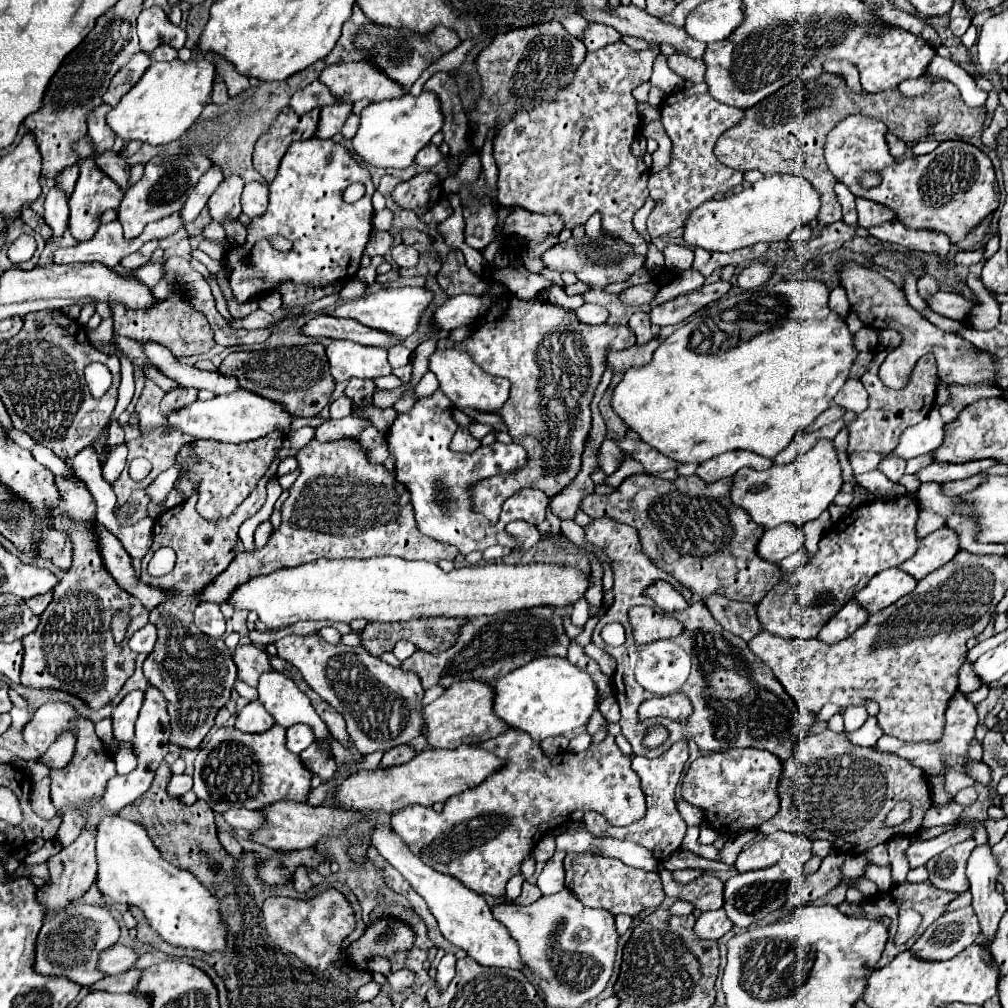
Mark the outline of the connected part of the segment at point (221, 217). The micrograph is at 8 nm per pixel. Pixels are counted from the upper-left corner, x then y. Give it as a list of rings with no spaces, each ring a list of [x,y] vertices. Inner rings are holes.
[[[228,178],[224,180],[216,192],[208,200],[208,212],[210,218],[224,224],[226,220],[236,222],[240,218],[240,194],[242,194],[244,182],[242,178]]]

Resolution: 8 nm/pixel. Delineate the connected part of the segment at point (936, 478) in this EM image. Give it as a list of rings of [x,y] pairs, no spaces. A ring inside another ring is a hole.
[[[978,460],[978,462],[968,462],[968,464],[930,464],[922,470],[918,470],[914,476],[920,482],[948,482],[948,480],[960,480],[978,474],[980,470],[986,470],[994,466],[996,462],[990,460]]]

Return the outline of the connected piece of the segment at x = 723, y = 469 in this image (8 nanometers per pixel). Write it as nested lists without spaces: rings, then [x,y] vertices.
[[[734,450],[730,454],[720,454],[720,456],[714,456],[706,462],[702,462],[696,470],[696,474],[712,484],[716,480],[722,480],[722,478],[730,478],[734,476],[740,468],[752,468],[752,470],[766,470],[772,466],[772,460],[768,458],[758,458],[758,454],[750,454],[748,450]]]

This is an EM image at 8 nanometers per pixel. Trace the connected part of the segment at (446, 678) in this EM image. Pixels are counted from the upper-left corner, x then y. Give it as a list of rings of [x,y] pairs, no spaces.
[[[540,606],[514,614],[494,614],[494,618],[468,618],[462,626],[458,642],[450,650],[442,654],[426,654],[422,650],[416,650],[408,660],[402,662],[402,670],[418,674],[424,690],[434,684],[450,688],[458,680],[480,680],[490,686],[498,678],[506,676],[514,668],[528,664],[534,658],[566,658],[568,644],[570,638],[564,632],[562,618],[552,608]]]

